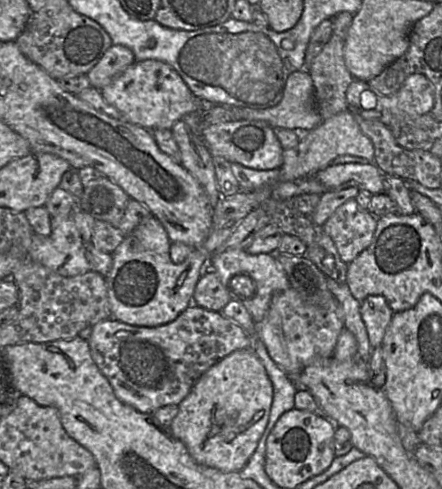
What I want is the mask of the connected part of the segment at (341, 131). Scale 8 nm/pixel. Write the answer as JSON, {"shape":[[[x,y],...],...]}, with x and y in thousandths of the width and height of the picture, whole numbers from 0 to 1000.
{"shape":[[[778,227],[731,245],[715,262],[688,270],[667,301],[640,309],[640,333],[631,344],[633,370],[665,370],[706,360],[744,339],[758,323],[776,317],[817,321],[844,333],[846,313],[842,288],[819,270],[796,231]]]}

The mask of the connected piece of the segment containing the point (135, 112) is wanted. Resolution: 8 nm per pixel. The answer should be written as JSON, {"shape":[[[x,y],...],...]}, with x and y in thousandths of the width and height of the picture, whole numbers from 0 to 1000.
{"shape":[[[355,123],[305,127],[258,160],[247,174],[231,180],[226,188],[235,204],[267,223],[287,249],[321,258],[337,268],[357,264],[387,266],[419,235],[443,229],[464,215],[484,215],[466,213],[446,200],[410,155],[382,131]]]}

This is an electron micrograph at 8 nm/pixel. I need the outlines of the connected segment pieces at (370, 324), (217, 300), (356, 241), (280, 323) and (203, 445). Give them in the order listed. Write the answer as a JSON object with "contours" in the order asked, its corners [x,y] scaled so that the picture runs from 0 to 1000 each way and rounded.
{"contours":[[[[835,603],[814,618],[814,640],[842,712],[862,708],[871,675],[891,642],[862,603]]],[[[484,552],[452,564],[437,601],[439,622],[475,636],[500,638],[523,611]]],[[[803,405],[767,421],[722,468],[751,489],[771,532],[787,540],[839,499],[853,448],[833,429],[819,427]]],[[[661,587],[624,599],[604,642],[577,661],[575,691],[590,695],[615,736],[667,781],[695,748],[753,730],[765,687],[778,671],[776,636],[760,609],[724,626],[692,620]]],[[[572,714],[534,716],[493,738],[446,777],[403,828],[403,847],[389,859],[382,879],[421,912],[448,949],[502,965],[543,965],[575,926],[604,871],[615,816],[615,783]]]]}

